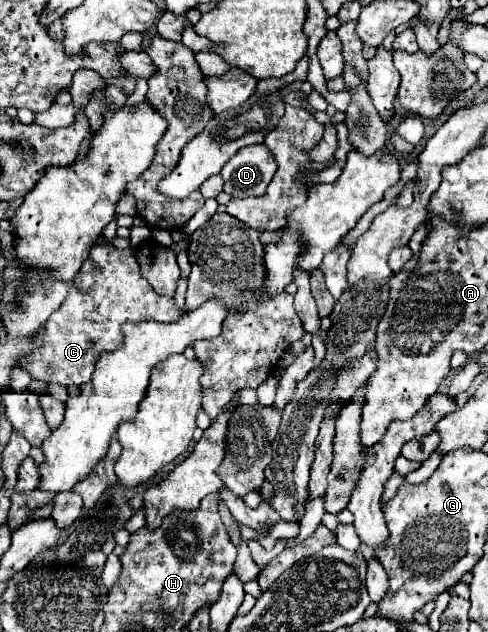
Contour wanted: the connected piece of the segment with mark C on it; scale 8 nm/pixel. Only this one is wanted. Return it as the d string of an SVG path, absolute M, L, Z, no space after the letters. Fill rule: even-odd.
M97 242L89 258L75 276L75 288L69 290L65 302L53 316L49 316L43 332L37 334L37 348L19 358L35 380L57 382L61 386L79 386L89 382L97 356L103 350L115 350L123 344L121 324L153 318L157 322L171 322L181 316L175 302L157 296L149 282L141 276L135 252L131 248L117 250L109 242Z

